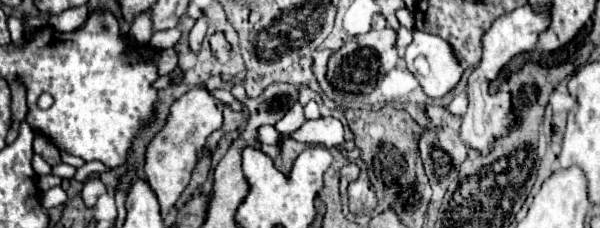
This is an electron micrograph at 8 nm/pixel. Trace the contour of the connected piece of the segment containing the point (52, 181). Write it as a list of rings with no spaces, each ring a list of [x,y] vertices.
[[[48,174],[48,176],[40,176],[36,186],[38,186],[38,190],[40,190],[40,192],[48,192],[50,188],[60,186],[60,182],[62,182],[62,178],[58,178],[58,176],[54,176],[54,174]]]

